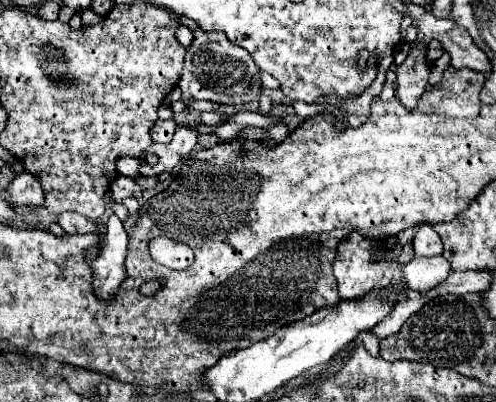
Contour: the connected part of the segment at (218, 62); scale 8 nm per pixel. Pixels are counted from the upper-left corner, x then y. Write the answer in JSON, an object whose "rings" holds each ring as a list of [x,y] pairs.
{"rings":[[[203,29],[193,31],[193,43],[187,47],[183,75],[177,85],[183,93],[195,99],[209,99],[221,105],[241,105],[251,97],[259,97],[263,91],[261,77],[251,55],[247,55],[243,47],[235,47],[221,31],[207,33]]]}

